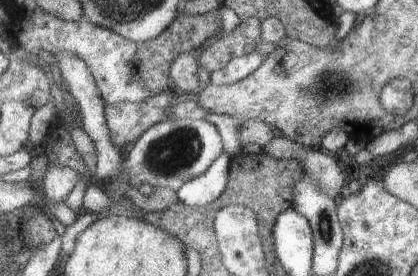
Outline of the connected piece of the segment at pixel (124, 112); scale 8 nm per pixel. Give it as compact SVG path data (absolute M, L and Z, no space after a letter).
M174 90L153 93L141 103L126 101L105 106L105 117L116 148L136 142L150 127L167 118L166 111L181 98Z

